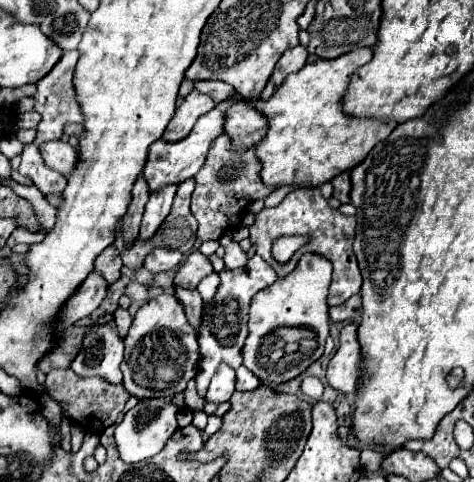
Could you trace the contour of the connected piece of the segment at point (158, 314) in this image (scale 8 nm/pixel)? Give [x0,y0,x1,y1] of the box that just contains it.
[121,295,197,397]

